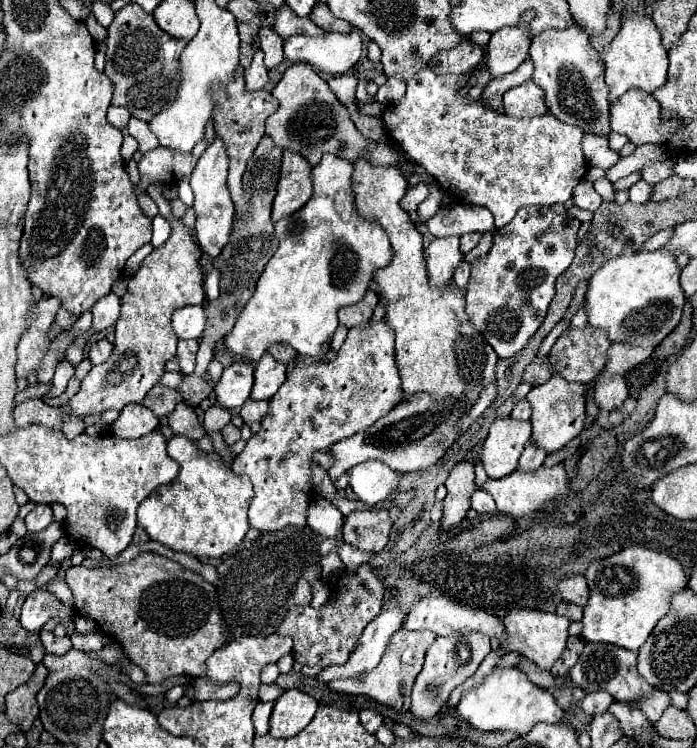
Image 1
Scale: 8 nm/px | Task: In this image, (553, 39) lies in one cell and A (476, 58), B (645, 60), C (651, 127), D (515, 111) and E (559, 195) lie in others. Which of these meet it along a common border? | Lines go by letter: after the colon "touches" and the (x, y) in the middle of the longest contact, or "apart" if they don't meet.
A: apart
B: touches (604, 78)
C: touches (609, 118)
D: touches (544, 93)
E: touches (566, 123)

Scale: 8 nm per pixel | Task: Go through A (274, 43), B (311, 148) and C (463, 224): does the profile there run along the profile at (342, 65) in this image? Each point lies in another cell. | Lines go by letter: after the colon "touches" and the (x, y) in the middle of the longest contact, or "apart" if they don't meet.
A: touches (282, 49)
B: touches (311, 65)
C: apart

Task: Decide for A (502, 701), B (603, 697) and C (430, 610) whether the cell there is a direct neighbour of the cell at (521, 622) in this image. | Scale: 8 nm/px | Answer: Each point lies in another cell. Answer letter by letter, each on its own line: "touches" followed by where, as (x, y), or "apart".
A: touches (473, 687)
B: apart
C: touches (506, 632)

